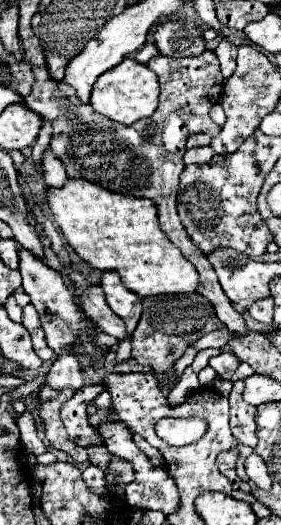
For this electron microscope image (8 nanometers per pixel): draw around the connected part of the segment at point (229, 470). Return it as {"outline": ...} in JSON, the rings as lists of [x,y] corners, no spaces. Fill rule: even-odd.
{"outline":[[[229,450],[229,452],[221,452],[219,456],[217,456],[217,466],[219,466],[219,470],[231,480],[231,486],[233,486],[233,490],[237,490],[239,486],[241,486],[241,480],[239,480],[239,476],[235,474],[235,462],[237,462],[237,450]]]}

